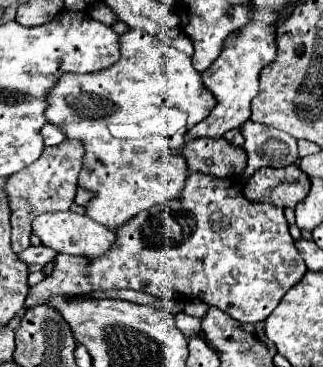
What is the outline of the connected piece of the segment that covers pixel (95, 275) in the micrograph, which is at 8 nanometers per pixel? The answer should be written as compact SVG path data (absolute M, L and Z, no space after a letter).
M192 172L190 178L186 180L186 186L182 190L182 194L178 198L174 198L174 202L166 202L162 206L154 206L150 210L144 210L142 214L134 216L130 222L126 222L126 226L120 226L116 230L118 234L118 242L114 244L114 250L110 250L110 254L106 254L106 258L94 258L94 260L86 260L86 258L78 258L78 256L66 256L66 254L58 254L54 260L54 272L52 276L48 276L46 280L38 282L36 286L30 286L28 296L24 300L24 308L34 308L40 304L46 304L50 296L86 296L92 292L100 292L100 290L122 290L122 288L132 288L132 290L140 290L140 292L148 292L154 294L158 298L164 300L200 300L206 302L208 306L218 306L220 310L224 310L226 314L230 314L234 320L240 322L260 322L266 320L270 316L270 312L278 306L278 302L282 300L282 296L296 284L302 280L302 276L306 274L306 264L302 254L298 252L294 238L288 232L288 224L284 218L284 210L276 210L276 206L266 206L266 204L252 204L246 202L246 198L242 198L242 184L236 182L238 178L218 178L218 176L210 176L210 174L202 174L202 172Z

